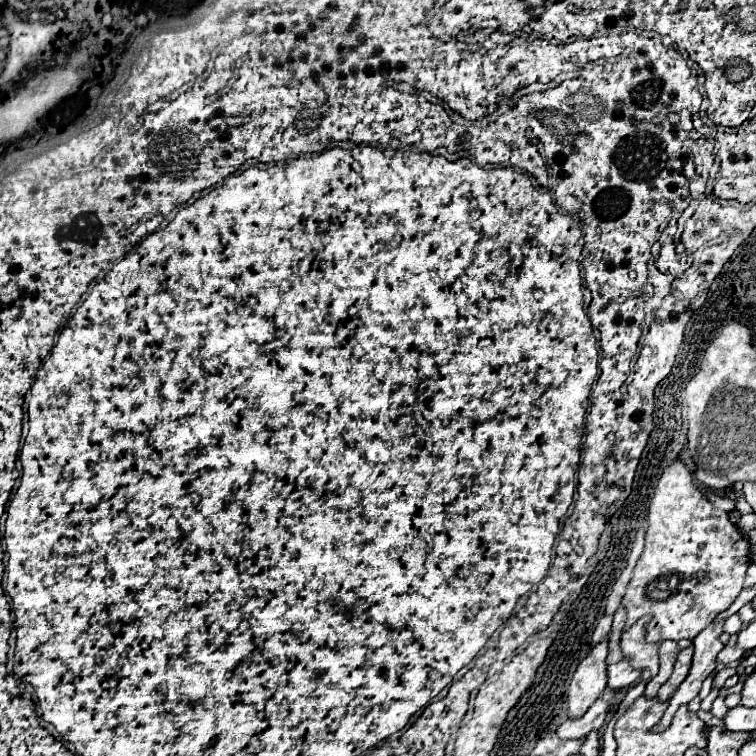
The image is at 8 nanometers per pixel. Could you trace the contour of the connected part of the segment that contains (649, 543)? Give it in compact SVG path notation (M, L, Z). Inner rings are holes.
M672 463L660 477L650 509L644 551L634 567L632 579L622 597L628 629L644 615L652 615L646 625L648 641L694 639L712 619L728 609L742 591L744 573L750 565L750 543L742 531L730 523L726 511L718 511L692 483L684 463Z

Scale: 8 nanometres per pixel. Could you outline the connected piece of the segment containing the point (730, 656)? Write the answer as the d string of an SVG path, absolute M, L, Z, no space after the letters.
M724 647L724 649L718 653L716 661L718 661L720 665L728 665L728 663L740 661L742 655L744 655L744 649L740 649L740 647Z

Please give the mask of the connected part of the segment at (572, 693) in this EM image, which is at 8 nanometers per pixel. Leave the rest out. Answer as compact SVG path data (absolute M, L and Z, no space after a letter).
M608 639L600 641L578 665L568 689L568 715L572 719L582 717L588 707L602 695L606 687L606 653Z

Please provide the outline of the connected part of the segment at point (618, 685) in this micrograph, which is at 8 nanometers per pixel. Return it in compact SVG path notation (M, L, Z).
M622 659L616 665L608 665L608 687L614 691L634 685L638 679L640 679L640 671L634 669L628 663L628 659Z

